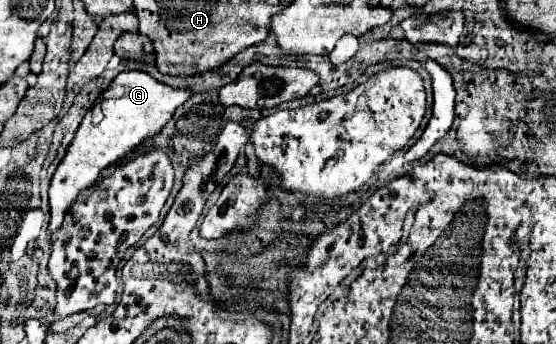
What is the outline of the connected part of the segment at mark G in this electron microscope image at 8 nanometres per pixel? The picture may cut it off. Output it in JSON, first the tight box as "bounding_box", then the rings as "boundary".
{"bounding_box":[50,71,192,231],"boundary":[[[142,71],[120,73],[96,99],[94,107],[82,119],[62,163],[58,165],[52,183],[50,183],[50,231],[56,231],[62,221],[66,209],[74,203],[80,191],[92,187],[108,165],[126,157],[136,145],[154,137],[164,123],[174,115],[176,107],[180,107],[192,93],[186,89],[172,89],[164,83],[158,83],[150,75]]]}

